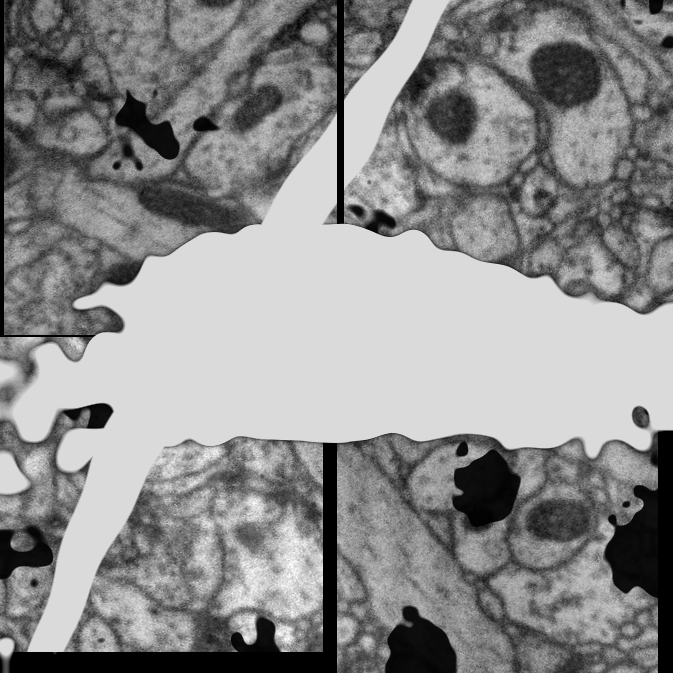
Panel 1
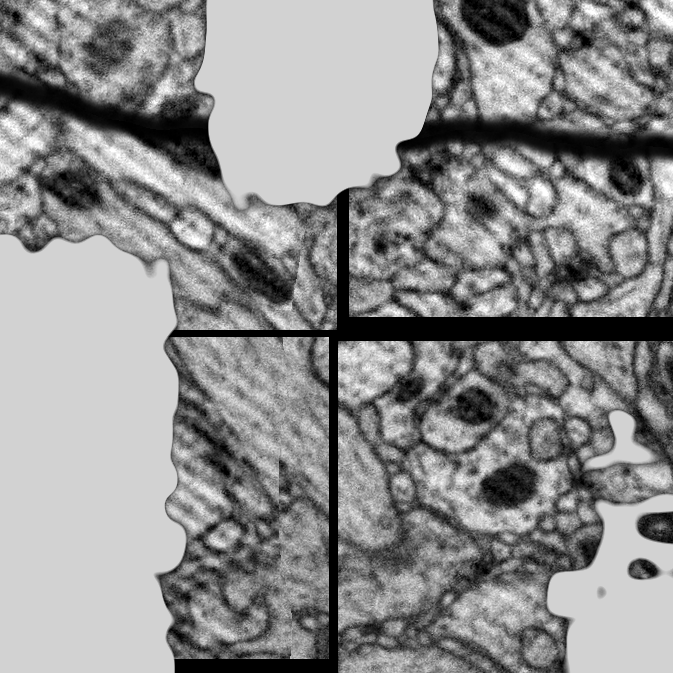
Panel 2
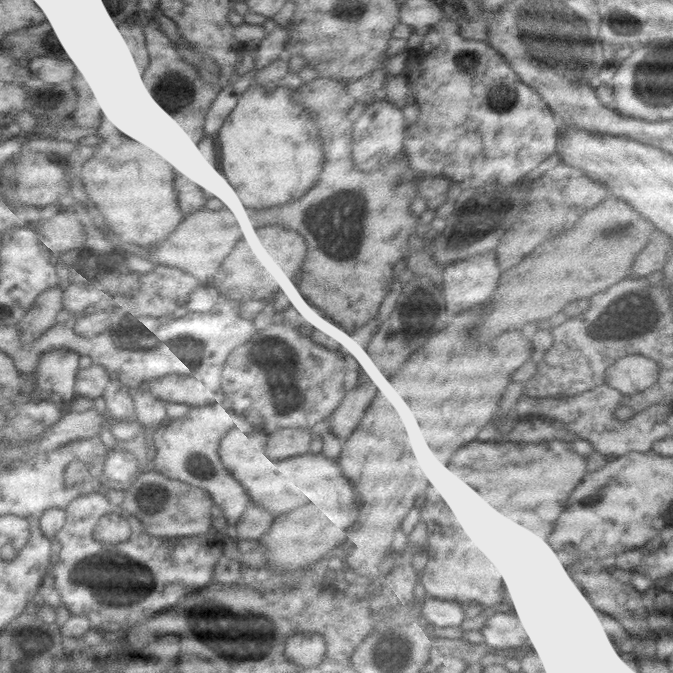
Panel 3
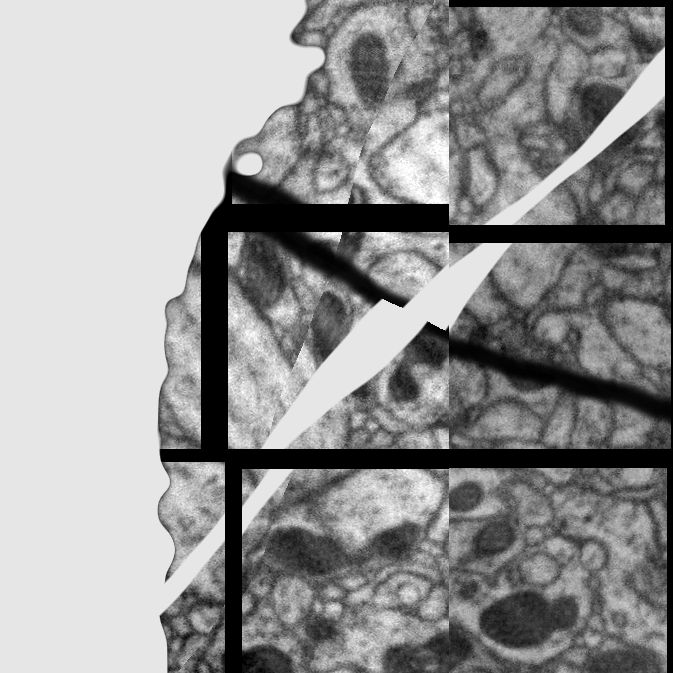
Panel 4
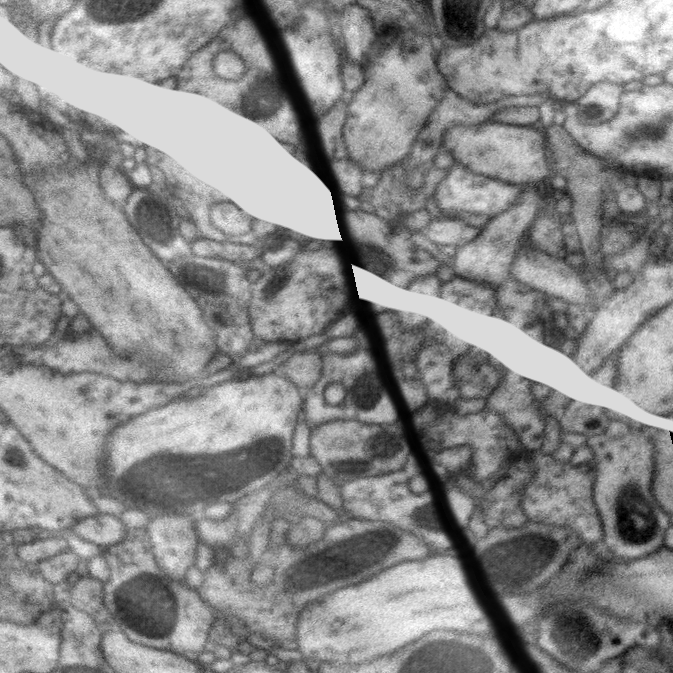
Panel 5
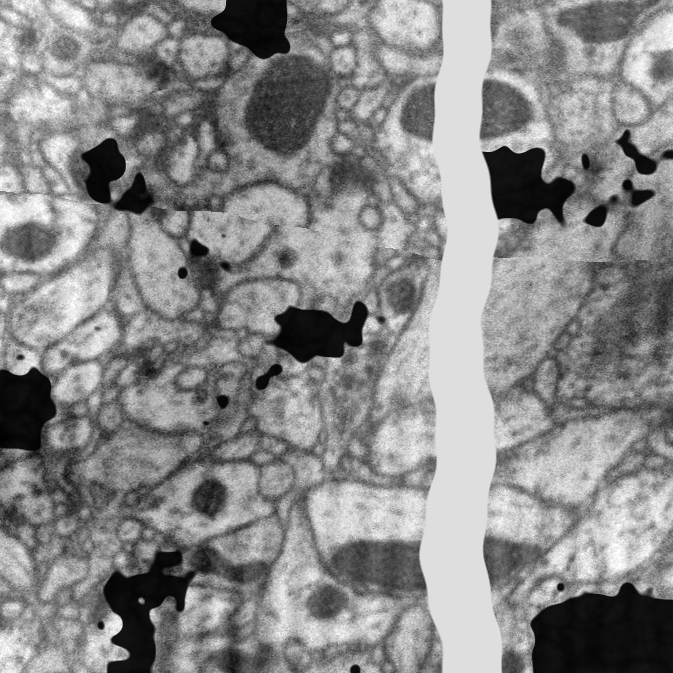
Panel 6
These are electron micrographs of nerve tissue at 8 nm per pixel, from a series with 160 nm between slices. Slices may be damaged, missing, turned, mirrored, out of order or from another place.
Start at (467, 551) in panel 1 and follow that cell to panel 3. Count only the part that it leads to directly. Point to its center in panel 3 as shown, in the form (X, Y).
(187, 449)

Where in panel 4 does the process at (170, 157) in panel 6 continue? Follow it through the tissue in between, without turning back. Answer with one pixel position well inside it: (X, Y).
(481, 177)

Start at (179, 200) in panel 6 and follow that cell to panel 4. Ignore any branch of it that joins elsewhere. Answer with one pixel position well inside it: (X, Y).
(375, 73)

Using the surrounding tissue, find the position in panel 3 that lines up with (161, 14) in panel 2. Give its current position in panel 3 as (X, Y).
(506, 10)

